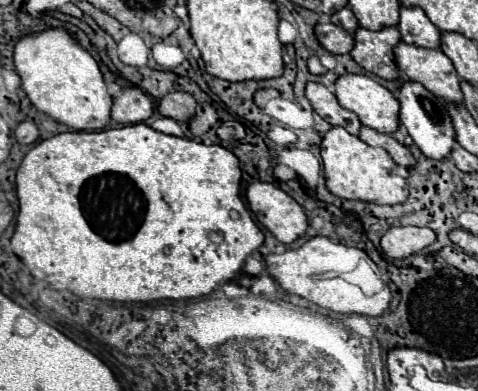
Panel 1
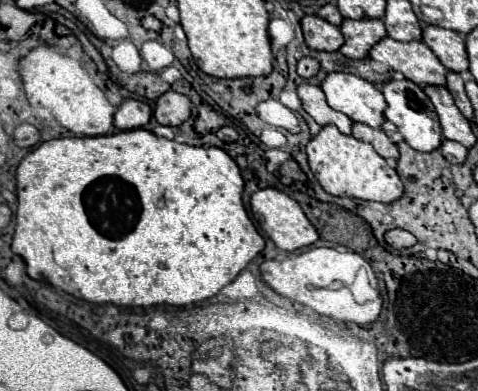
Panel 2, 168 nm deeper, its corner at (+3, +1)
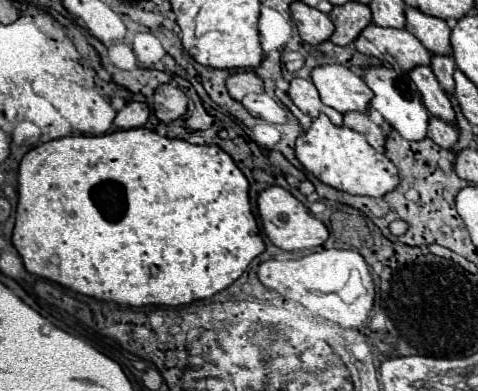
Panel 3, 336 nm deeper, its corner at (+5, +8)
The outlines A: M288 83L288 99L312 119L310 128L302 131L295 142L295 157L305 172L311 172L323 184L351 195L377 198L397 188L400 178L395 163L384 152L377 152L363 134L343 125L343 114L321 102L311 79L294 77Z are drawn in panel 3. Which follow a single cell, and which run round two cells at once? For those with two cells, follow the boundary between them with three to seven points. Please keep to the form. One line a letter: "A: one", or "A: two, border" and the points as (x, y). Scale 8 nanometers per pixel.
A: two, border (312, 119), (319, 113), (323, 113), (336, 125), (342, 125)

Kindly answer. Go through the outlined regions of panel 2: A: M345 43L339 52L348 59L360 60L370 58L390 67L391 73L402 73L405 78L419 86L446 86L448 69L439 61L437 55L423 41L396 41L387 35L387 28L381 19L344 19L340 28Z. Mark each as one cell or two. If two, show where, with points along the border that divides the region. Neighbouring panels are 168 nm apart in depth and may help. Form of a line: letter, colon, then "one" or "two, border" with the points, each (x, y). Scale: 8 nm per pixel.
A: two, border (388, 36), (381, 38), (368, 51), (369, 57)

